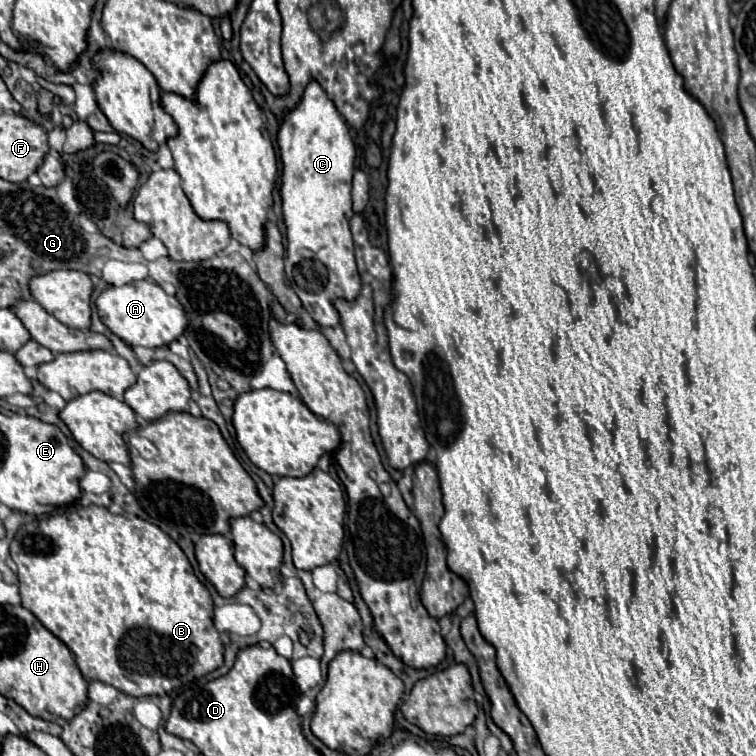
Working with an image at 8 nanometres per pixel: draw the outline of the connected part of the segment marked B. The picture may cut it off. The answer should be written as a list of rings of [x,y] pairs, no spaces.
[[[88,506],[80,510],[72,510],[70,514],[56,514],[56,516],[46,516],[38,520],[38,526],[28,524],[24,526],[14,542],[10,544],[10,556],[18,566],[18,580],[20,580],[20,596],[22,596],[22,606],[30,610],[54,636],[58,636],[76,656],[76,664],[80,672],[84,674],[86,680],[100,680],[104,684],[110,684],[118,688],[120,692],[128,696],[164,696],[172,690],[178,690],[184,686],[184,682],[192,682],[224,664],[224,646],[220,640],[218,630],[214,628],[212,622],[212,610],[214,602],[210,598],[208,588],[198,580],[194,574],[194,568],[190,566],[186,554],[180,550],[180,546],[156,524],[146,522],[138,516],[116,516],[110,514],[108,508],[104,506]]]

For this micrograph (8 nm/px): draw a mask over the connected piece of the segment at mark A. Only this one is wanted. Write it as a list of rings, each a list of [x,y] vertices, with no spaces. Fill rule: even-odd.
[[[140,280],[124,286],[110,286],[98,296],[96,308],[100,320],[130,346],[146,346],[146,348],[168,346],[170,342],[174,342],[184,334],[188,324],[186,310],[182,308],[182,304],[174,296],[168,296],[162,290],[162,286],[152,280]]]

